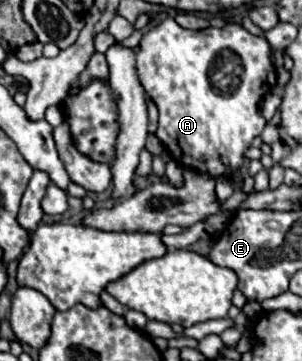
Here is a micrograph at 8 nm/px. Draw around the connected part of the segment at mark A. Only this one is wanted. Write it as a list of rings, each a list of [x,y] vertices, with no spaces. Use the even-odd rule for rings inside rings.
[[[165,17],[157,27],[143,33],[137,57],[137,77],[145,93],[155,101],[159,109],[157,139],[165,145],[173,159],[189,169],[209,173],[213,177],[231,177],[243,163],[243,155],[251,141],[261,135],[267,121],[259,113],[259,105],[267,93],[277,85],[277,73],[271,63],[271,45],[265,37],[249,33],[241,23],[229,21],[225,27],[207,29],[183,29],[173,17]]]

